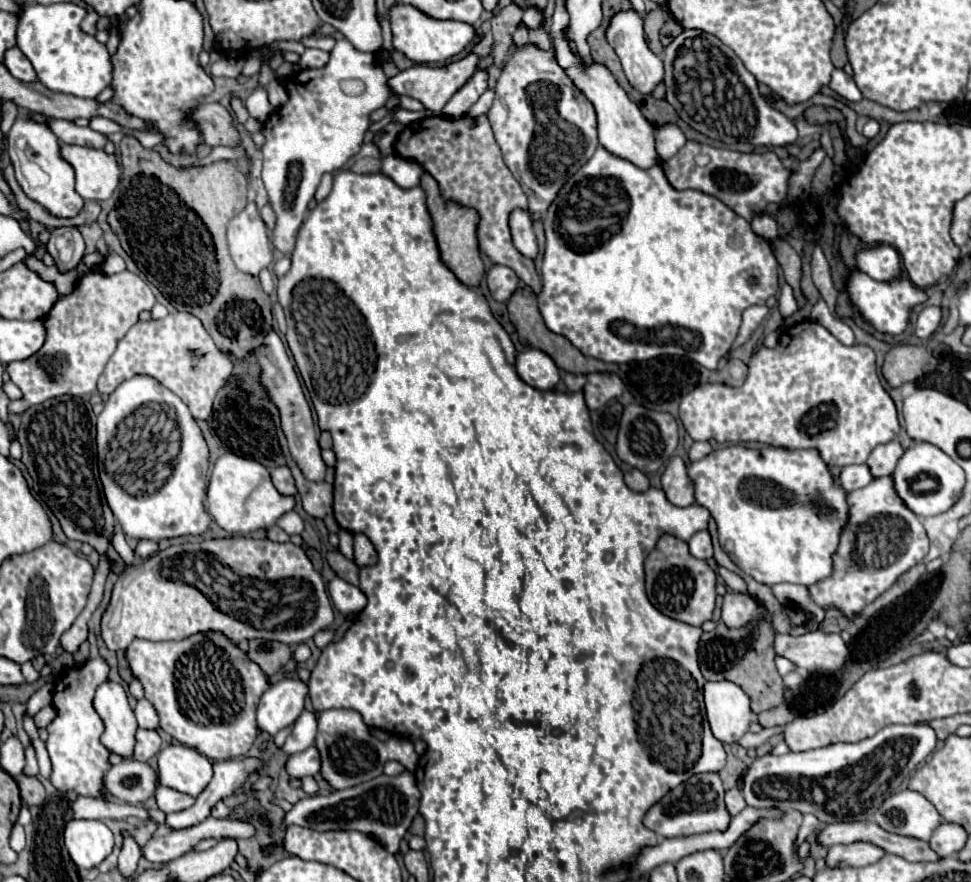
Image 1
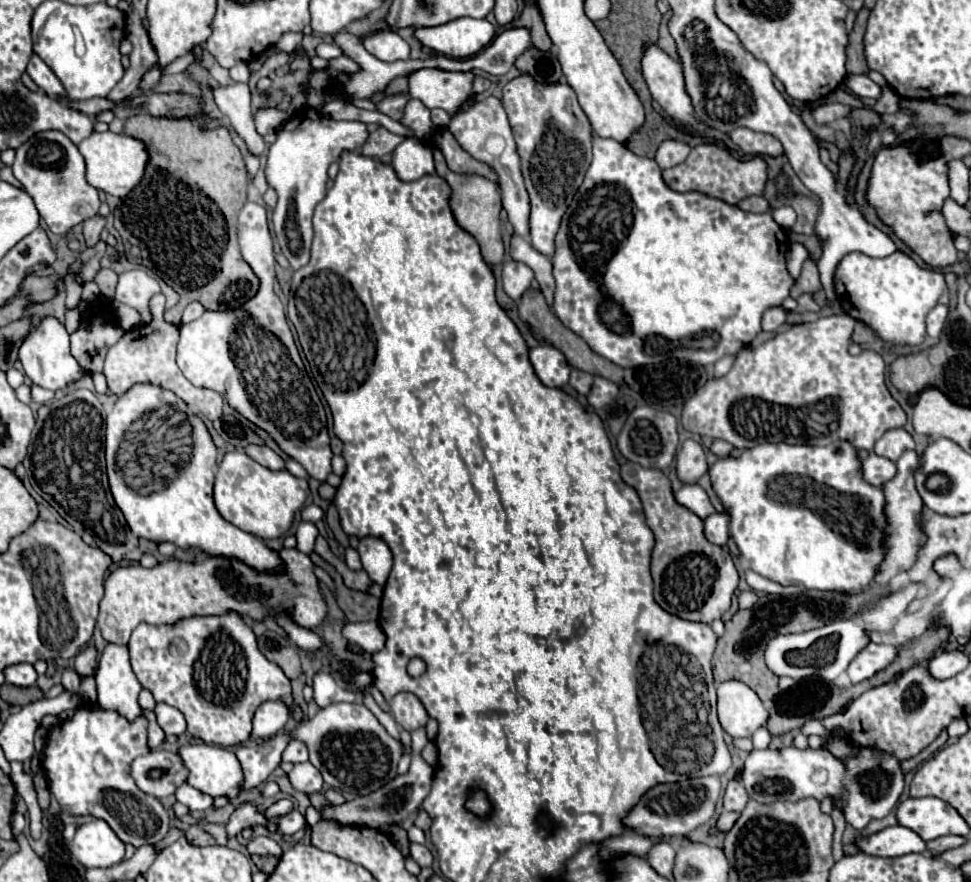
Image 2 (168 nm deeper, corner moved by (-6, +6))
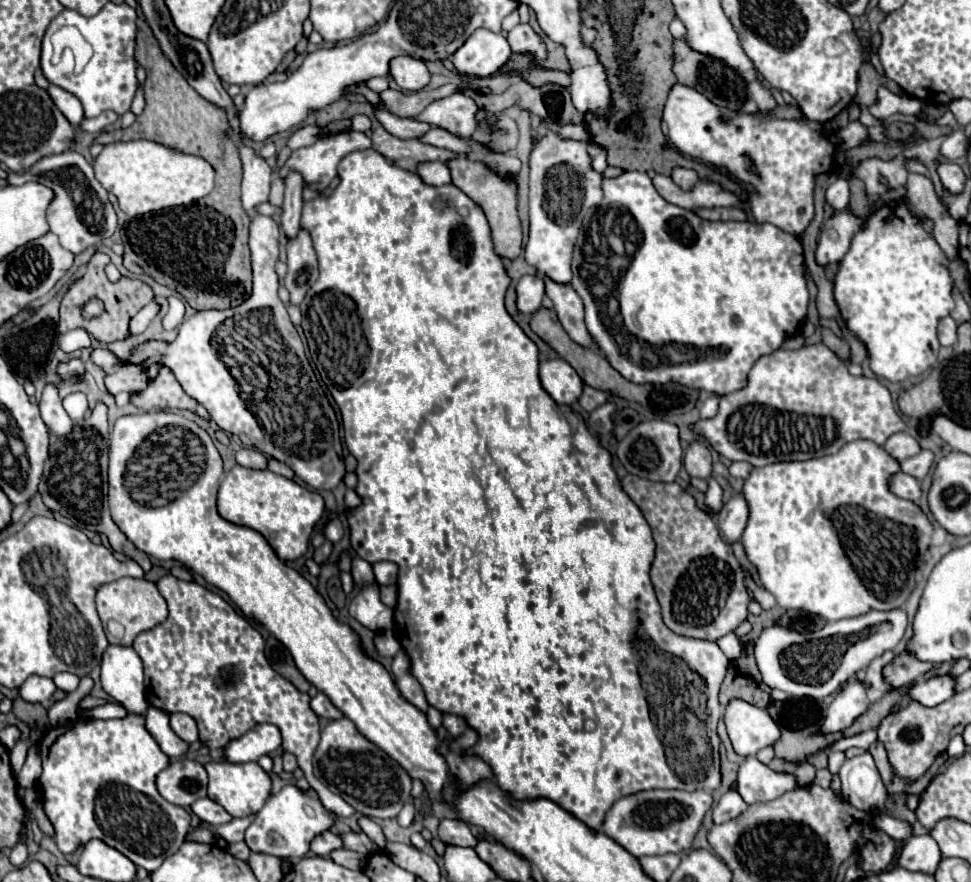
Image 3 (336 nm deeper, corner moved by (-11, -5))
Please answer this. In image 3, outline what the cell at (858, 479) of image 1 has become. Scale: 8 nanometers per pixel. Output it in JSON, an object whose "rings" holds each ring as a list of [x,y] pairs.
{"rings":[[[897,472],[889,478],[889,490],[905,500],[917,500],[921,496],[919,482],[913,476],[907,476],[903,472]]]}

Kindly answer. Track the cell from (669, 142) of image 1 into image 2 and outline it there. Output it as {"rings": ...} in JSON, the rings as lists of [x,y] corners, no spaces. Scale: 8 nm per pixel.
{"rings":[[[664,141],[656,155],[654,155],[654,161],[660,165],[660,169],[668,169],[668,167],[674,167],[674,165],[680,165],[682,161],[686,161],[690,153],[690,147],[686,143],[680,143],[680,141]]]}

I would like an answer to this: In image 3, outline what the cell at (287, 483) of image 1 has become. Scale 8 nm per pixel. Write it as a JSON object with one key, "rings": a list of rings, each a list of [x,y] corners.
{"rings":[[[243,448],[237,452],[237,464],[245,466],[245,468],[253,468],[253,470],[265,470],[267,456],[255,448]]]}

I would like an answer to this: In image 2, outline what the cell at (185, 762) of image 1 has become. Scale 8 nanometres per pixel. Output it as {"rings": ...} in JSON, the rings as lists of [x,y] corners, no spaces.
{"rings":[[[198,743],[180,747],[178,753],[190,771],[188,783],[198,791],[228,799],[242,793],[242,767],[232,749]]]}

